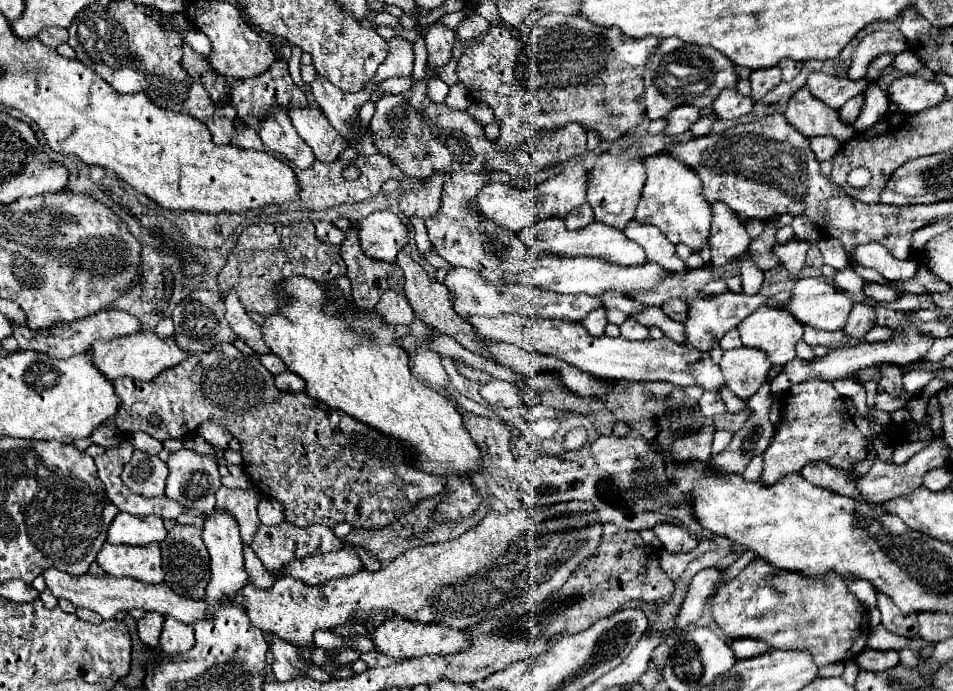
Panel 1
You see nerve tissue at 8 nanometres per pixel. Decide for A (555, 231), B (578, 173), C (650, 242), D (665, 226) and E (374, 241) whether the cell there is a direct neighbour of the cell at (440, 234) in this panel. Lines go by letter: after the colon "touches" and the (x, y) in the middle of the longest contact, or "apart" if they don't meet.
A: touches (575, 256)
B: touches (487, 216)
C: touches (662, 267)
D: apart
E: apart

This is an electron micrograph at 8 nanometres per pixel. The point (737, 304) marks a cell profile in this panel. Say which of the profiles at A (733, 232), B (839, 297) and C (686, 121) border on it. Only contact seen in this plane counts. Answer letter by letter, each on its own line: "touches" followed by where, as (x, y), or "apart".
A: apart
B: touches (788, 299)
C: apart

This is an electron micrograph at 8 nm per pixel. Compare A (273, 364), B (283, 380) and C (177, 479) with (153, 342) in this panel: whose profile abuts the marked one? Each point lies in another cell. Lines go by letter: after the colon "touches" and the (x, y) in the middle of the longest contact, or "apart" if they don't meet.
A: apart
B: apart
C: apart

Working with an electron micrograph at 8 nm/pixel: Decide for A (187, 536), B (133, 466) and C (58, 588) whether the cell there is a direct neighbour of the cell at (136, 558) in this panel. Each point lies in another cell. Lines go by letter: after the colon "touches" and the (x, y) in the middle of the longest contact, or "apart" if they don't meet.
A: touches (161, 563)
B: apart
C: touches (134, 578)

